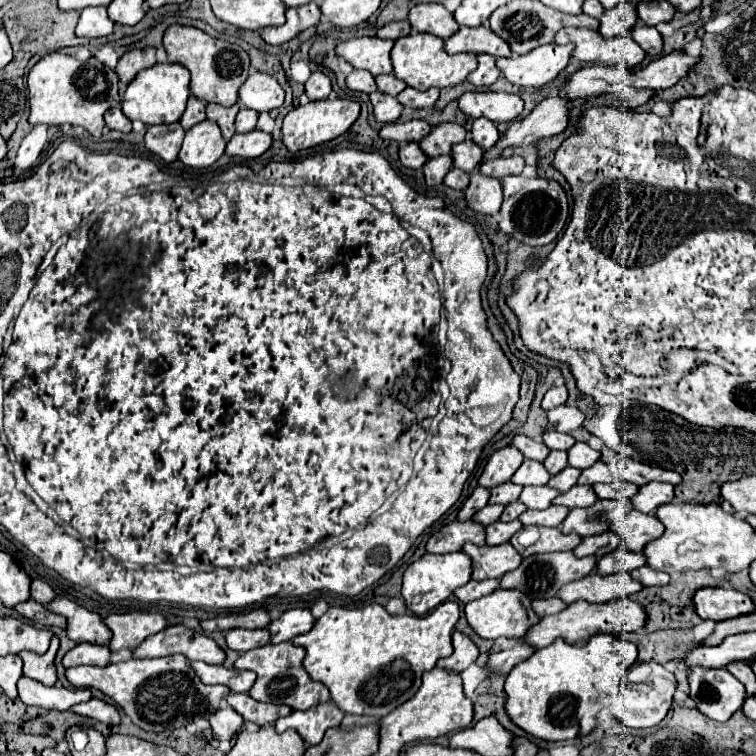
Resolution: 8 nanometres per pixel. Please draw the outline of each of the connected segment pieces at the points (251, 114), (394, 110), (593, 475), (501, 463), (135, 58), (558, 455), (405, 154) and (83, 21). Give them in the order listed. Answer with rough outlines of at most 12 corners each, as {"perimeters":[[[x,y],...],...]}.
{"perimeters":[[[240,108],[236,116],[236,132],[256,130],[258,112]],[[372,92],[374,118],[382,124],[396,122],[402,106],[394,96]],[[602,460],[582,470],[578,484],[616,482]],[[514,446],[494,452],[478,484],[508,482],[524,456]],[[154,48],[126,52],[116,74],[128,84],[156,64]],[[552,450],[544,462],[550,476],[568,466],[568,454]],[[416,142],[400,146],[406,168],[422,168],[428,156]],[[104,6],[80,12],[76,36],[100,38],[114,32]]]}

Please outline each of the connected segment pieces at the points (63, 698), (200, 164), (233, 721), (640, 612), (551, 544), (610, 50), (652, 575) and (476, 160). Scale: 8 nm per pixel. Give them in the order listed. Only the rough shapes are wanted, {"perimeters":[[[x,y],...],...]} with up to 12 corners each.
{"perimeters":[[[22,676],[18,698],[28,706],[70,710],[88,702],[86,688],[44,686]],[[214,122],[186,132],[178,158],[208,168],[224,154],[226,140]],[[230,706],[208,716],[216,740],[230,740],[242,716]],[[630,598],[574,602],[524,640],[584,646],[594,634],[638,632],[646,608]],[[538,528],[540,538],[522,546],[518,534],[510,544],[526,558],[540,552],[574,550],[582,538],[558,528]],[[562,28],[586,64],[634,68],[644,50],[632,34],[604,40],[590,28]],[[650,566],[632,572],[644,586],[664,586],[670,576]],[[472,140],[452,146],[456,168],[472,172],[484,152]]]}

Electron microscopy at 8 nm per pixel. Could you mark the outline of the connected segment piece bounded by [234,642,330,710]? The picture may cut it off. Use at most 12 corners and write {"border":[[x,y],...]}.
{"border":[[292,642],[248,650],[234,668],[256,672],[254,700],[308,710],[328,702]]}

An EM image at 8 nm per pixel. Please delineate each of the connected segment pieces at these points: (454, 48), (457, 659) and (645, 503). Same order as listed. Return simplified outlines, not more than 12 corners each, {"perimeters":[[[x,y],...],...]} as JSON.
{"perimeters":[[[486,26],[460,28],[444,42],[458,52],[510,56],[510,46]],[[462,632],[452,634],[454,652],[440,668],[462,672],[478,658],[478,646]],[[650,482],[634,496],[634,508],[654,512],[672,502],[674,486]]]}

